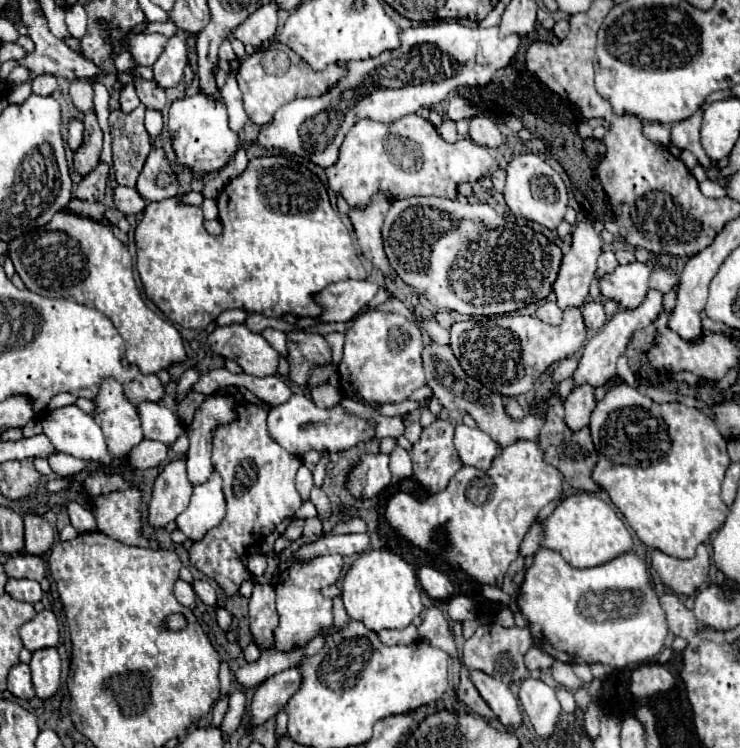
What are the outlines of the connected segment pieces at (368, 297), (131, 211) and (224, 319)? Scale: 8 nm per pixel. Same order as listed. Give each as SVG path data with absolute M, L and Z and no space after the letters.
M344 279L334 285L328 285L322 295L316 295L316 301L324 307L324 313L318 319L322 323L348 321L374 299L376 291L378 285L370 281Z
M116 187L114 189L114 205L124 215L136 215L146 207L146 201L138 195L136 189L130 187Z
M234 309L222 312L216 319L218 326L227 326L230 324L242 324L248 317L248 313L242 311L242 309Z

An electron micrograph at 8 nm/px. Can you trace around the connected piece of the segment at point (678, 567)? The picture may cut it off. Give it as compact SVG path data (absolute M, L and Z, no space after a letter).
M704 545L698 547L692 559L676 559L662 551L652 551L652 567L658 571L662 583L674 593L692 597L708 575L710 557Z

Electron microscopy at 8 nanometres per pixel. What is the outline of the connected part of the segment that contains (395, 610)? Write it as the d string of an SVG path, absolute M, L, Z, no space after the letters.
M366 551L356 557L342 581L342 599L348 615L362 621L372 631L382 629L404 629L416 615L422 613L418 579L402 557L390 551Z

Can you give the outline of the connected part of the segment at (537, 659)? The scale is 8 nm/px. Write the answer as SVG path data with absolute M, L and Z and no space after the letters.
M532 646L524 656L525 666L528 671L538 671L552 667L554 659L540 647Z

